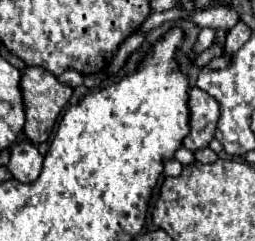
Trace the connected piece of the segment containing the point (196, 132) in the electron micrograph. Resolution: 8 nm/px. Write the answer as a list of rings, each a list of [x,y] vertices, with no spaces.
[[[193,86],[189,90],[189,134],[183,138],[183,146],[191,152],[205,148],[215,134],[219,116],[219,102],[201,88]]]

